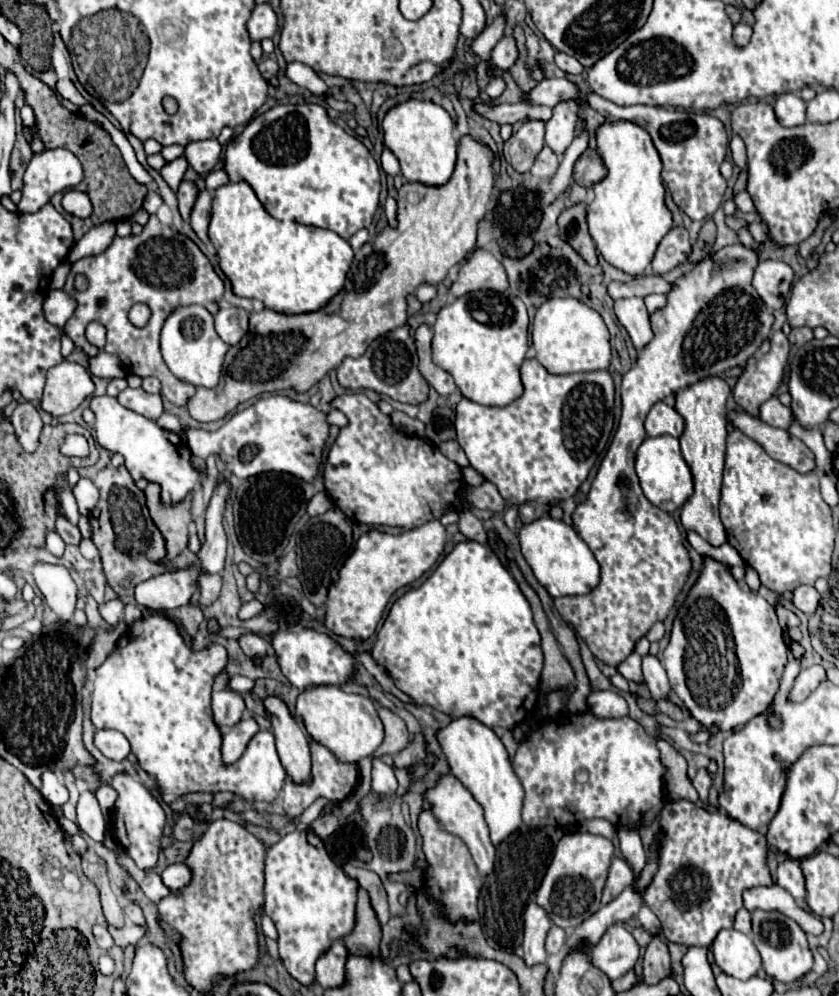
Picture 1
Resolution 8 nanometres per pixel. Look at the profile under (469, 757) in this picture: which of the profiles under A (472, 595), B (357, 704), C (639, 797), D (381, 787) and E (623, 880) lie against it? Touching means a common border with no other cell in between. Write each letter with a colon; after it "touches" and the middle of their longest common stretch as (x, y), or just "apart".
A: touches (476, 719)
B: apart
C: touches (522, 787)
D: apart
E: apart

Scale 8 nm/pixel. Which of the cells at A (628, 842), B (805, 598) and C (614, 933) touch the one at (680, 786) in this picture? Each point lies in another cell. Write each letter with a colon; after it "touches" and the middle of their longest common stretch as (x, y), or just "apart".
A: apart
B: apart
C: apart

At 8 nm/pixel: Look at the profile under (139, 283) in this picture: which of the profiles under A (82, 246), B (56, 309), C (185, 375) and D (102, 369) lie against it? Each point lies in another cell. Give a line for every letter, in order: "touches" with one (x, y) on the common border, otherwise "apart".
A: touches (96, 254)
B: touches (74, 308)
C: touches (159, 341)
D: touches (118, 359)

